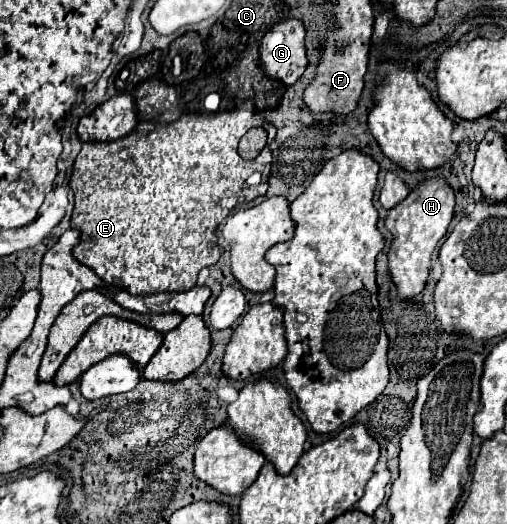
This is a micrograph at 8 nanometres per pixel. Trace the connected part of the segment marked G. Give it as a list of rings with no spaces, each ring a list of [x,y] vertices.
[[[287,19],[287,21],[273,25],[273,29],[269,29],[265,33],[265,37],[261,39],[261,45],[259,45],[259,61],[265,69],[265,73],[271,79],[277,79],[287,87],[293,85],[307,69],[307,53],[305,53],[303,41],[305,41],[305,27],[299,19]]]

